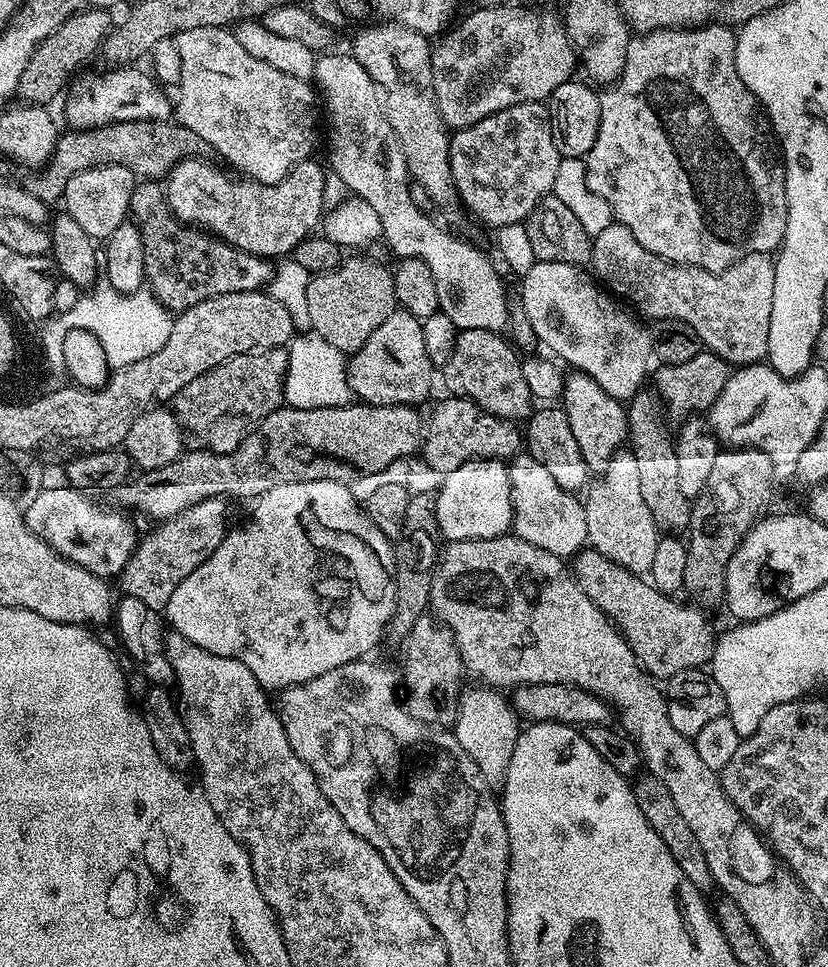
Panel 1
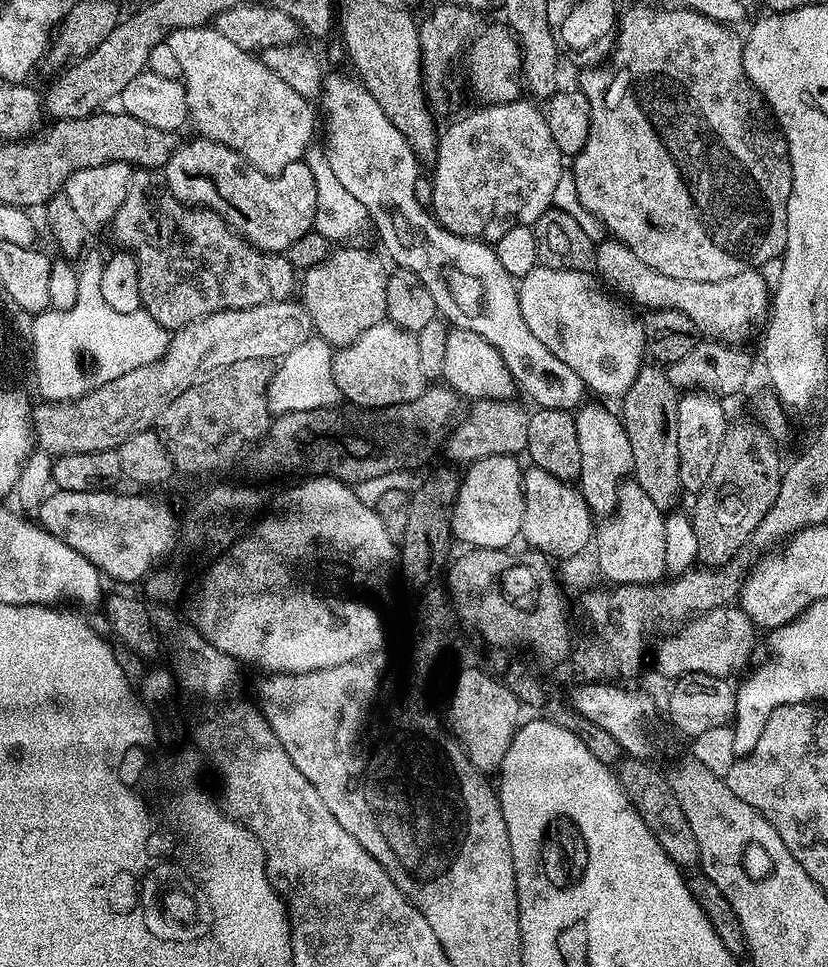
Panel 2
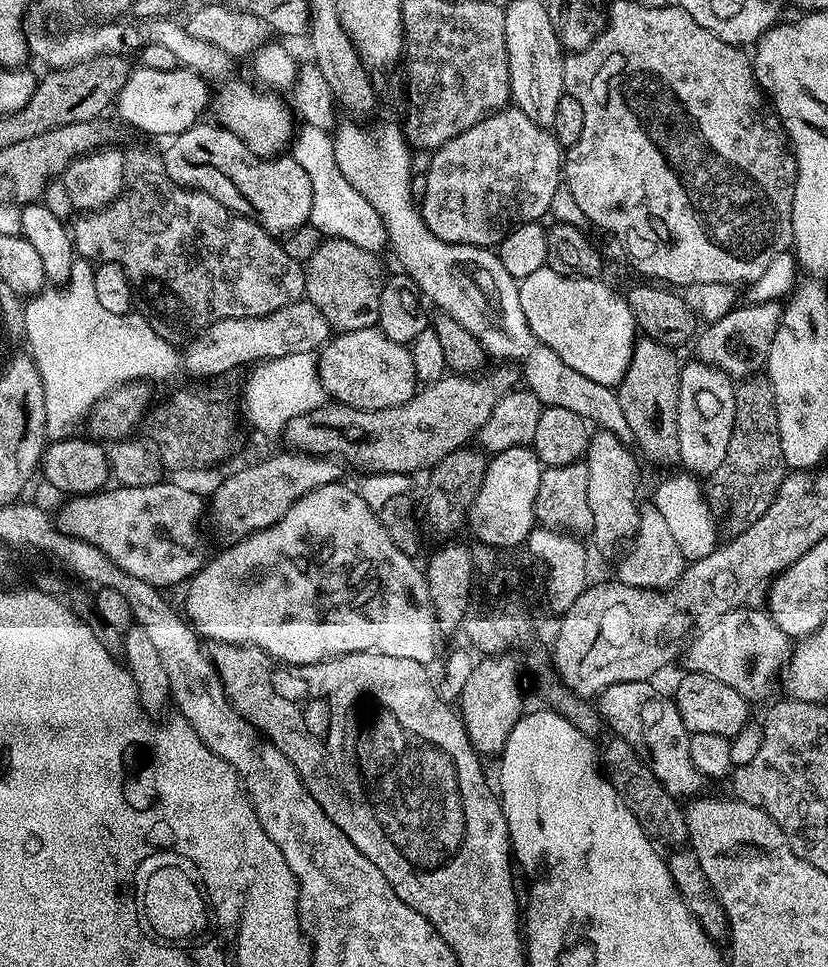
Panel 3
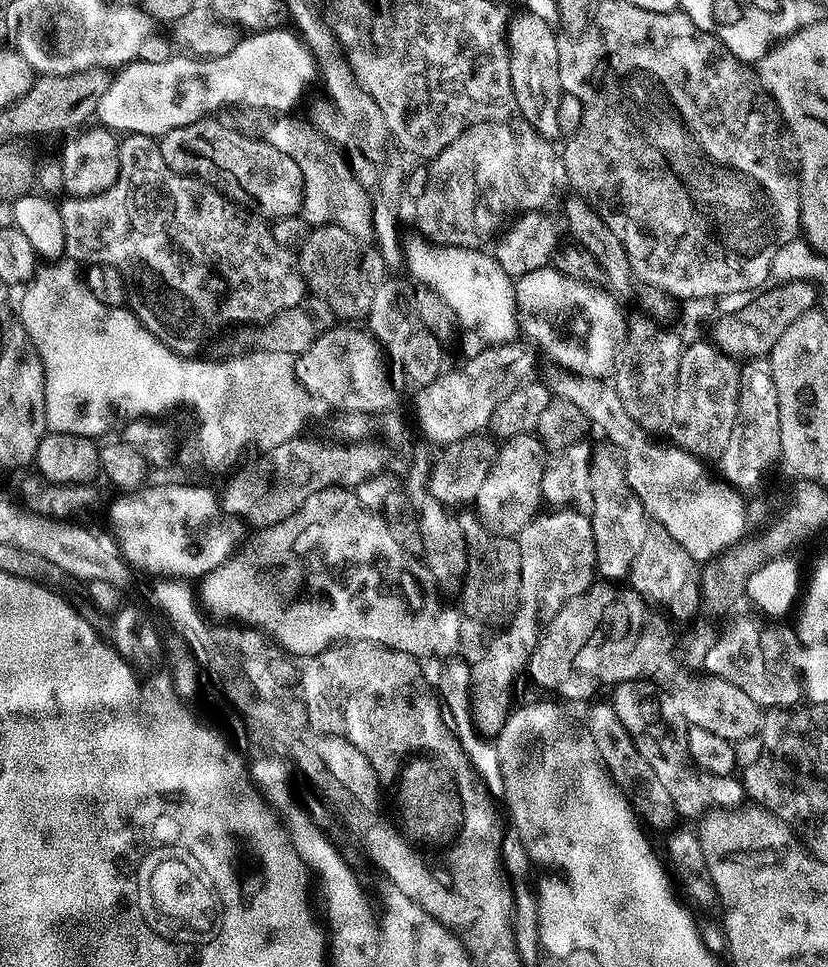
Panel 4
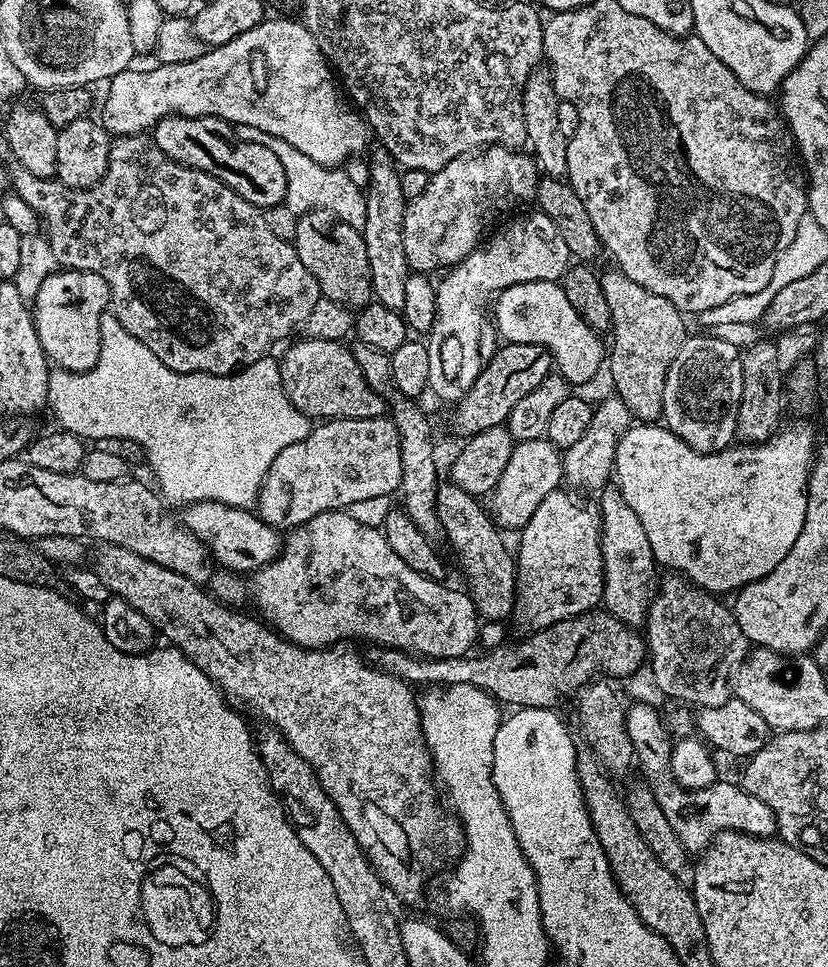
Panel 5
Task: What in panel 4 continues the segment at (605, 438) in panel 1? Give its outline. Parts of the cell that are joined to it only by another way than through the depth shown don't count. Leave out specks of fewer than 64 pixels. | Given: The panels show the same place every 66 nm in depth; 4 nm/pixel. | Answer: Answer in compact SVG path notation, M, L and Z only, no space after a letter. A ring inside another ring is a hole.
M599 451L592 459L590 519L594 530L597 573L605 581L620 582L623 576L625 579L631 573L634 558L638 558L638 550L642 550L646 542L650 517L644 512L643 503L635 496L635 491L630 488L630 482L624 477L623 463L611 451L608 452Z

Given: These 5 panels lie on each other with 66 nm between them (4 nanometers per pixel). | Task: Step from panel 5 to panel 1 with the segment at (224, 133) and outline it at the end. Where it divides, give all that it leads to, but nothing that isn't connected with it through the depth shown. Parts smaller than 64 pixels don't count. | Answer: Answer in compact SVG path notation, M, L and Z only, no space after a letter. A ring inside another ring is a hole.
M189 158L180 160L172 167L166 177L166 195L168 208L180 219L181 224L190 224L194 228L207 230L219 236L228 244L234 244L243 252L254 252L265 258L284 258L292 254L298 244L312 236L326 212L323 187L326 186L326 168L309 158L298 162L286 178L277 184L260 184L240 174L227 176L219 163L211 164L208 158Z

